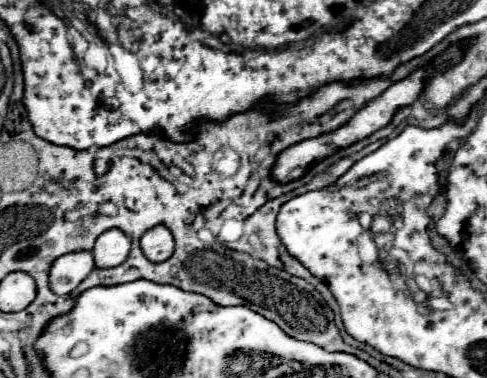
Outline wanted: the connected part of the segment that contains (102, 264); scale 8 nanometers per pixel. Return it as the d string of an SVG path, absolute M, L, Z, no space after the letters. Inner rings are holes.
M113 228L103 232L93 248L93 258L97 268L113 268L125 262L131 248L131 240L121 230Z

